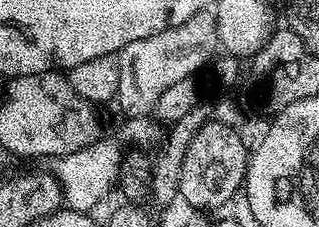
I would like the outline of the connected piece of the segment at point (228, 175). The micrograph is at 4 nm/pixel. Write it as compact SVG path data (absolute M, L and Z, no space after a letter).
M208 120L194 138L183 160L182 175L179 179L180 200L194 205L197 211L216 211L227 199L245 184L245 171L250 154L245 153L245 141L238 130L224 126L215 120Z

